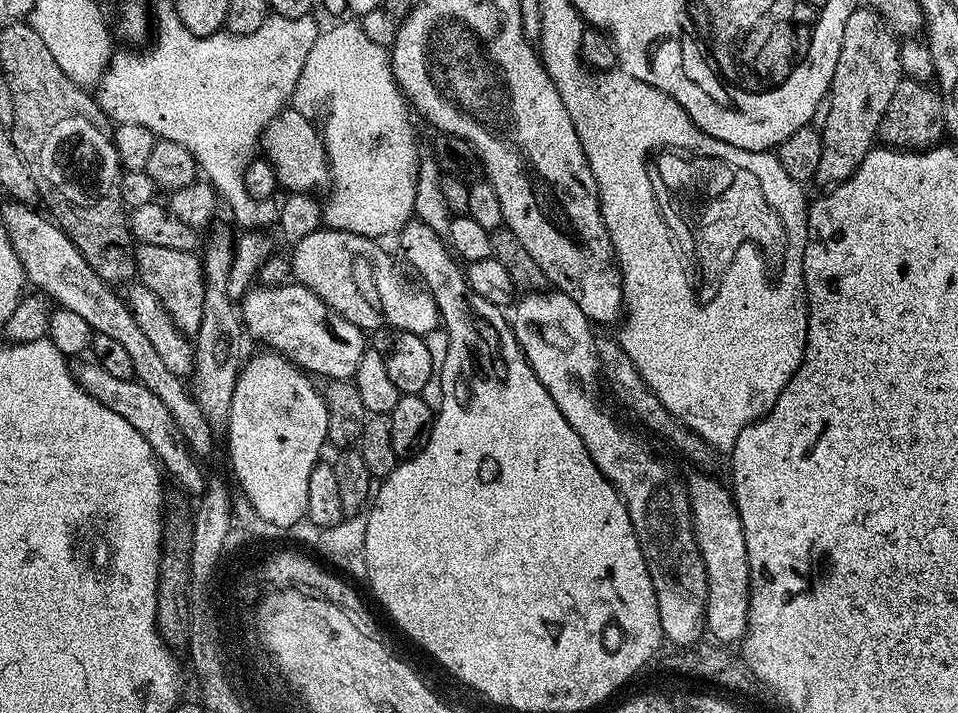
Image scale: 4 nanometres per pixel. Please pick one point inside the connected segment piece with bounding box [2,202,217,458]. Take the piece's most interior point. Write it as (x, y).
(51, 262)

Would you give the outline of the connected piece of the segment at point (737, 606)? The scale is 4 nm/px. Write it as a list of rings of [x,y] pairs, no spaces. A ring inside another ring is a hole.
[[[704,470],[693,471],[693,476],[687,477],[688,497],[692,511],[692,525],[702,554],[702,562],[706,566],[708,582],[708,598],[706,600],[706,632],[715,643],[721,646],[732,646],[732,643],[743,641],[744,633],[748,631],[748,603],[750,602],[750,562],[746,558],[746,534],[742,530],[742,518],[738,514],[736,499],[731,491],[724,488],[718,481]]]

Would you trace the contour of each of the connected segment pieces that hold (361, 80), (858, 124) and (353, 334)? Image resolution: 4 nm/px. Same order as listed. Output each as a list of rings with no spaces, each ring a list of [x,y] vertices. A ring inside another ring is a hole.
[[[356,22],[323,29],[306,54],[290,108],[309,118],[324,112],[322,135],[332,189],[322,204],[323,227],[373,238],[400,233],[414,216],[422,153],[408,121],[410,105],[392,73],[389,49],[366,38]]]
[[[867,6],[856,7],[850,14],[850,18],[846,18],[846,30],[842,34],[842,50],[838,54],[838,66],[834,66],[832,86],[826,97],[830,102],[830,114],[826,114],[826,122],[820,128],[822,158],[818,158],[815,183],[835,186],[856,173],[856,167],[874,147],[882,122],[882,114],[886,114],[886,106],[890,106],[890,98],[901,78],[900,40],[896,33],[874,9]]]
[[[295,282],[274,287],[252,286],[239,301],[238,312],[249,337],[252,335],[254,339],[264,343],[261,345],[287,356],[293,364],[297,364],[313,377],[324,376],[323,378],[328,380],[352,380],[355,377],[358,362],[362,362],[362,354],[366,351],[365,329],[354,326],[354,322],[342,318],[342,314],[326,306],[326,302],[322,302],[322,298],[318,298],[318,294],[314,294],[306,286]]]

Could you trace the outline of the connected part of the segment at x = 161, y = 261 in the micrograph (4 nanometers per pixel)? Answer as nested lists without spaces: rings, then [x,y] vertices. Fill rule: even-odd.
[[[139,245],[135,249],[136,275],[166,306],[170,318],[185,336],[195,337],[202,323],[204,272],[201,257],[196,252],[170,250],[170,246]]]

